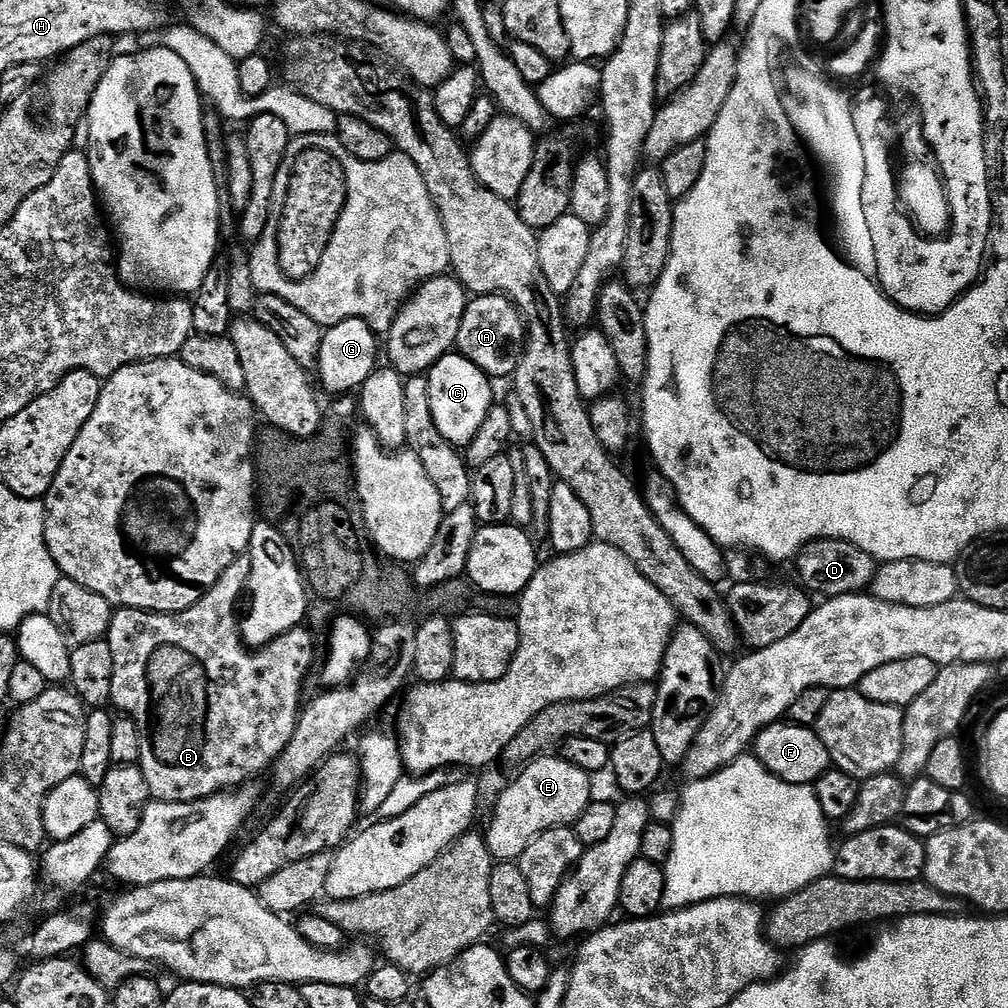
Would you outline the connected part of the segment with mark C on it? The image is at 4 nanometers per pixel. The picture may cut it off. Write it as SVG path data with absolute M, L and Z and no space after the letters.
M449 354L433 366L427 373L428 389L430 390L430 414L434 416L434 426L450 443L457 446L467 446L474 434L478 434L478 426L486 419L486 414L492 409L493 381L474 362L465 356Z

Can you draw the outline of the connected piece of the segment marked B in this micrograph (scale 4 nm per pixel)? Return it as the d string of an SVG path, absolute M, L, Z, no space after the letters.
M247 554L240 556L220 575L218 582L214 582L214 586L206 589L204 597L199 602L181 612L143 612L141 608L116 608L113 611L106 637L110 646L110 654L114 658L111 703L116 704L115 711L117 713L133 720L136 729L140 731L140 762L138 766L144 772L148 783L148 794L153 801L165 800L167 804L189 804L195 800L204 800L207 796L214 795L215 792L227 792L247 785L255 776L262 775L267 768L269 771L279 760L282 750L286 750L290 738L294 738L294 730L302 711L300 691L303 690L304 679L307 678L308 671L312 668L312 655L315 654L316 648L312 645L311 634L304 626L293 628L287 636L278 637L264 648L253 650L244 643L244 639L240 636L236 599L245 595L251 565Z

